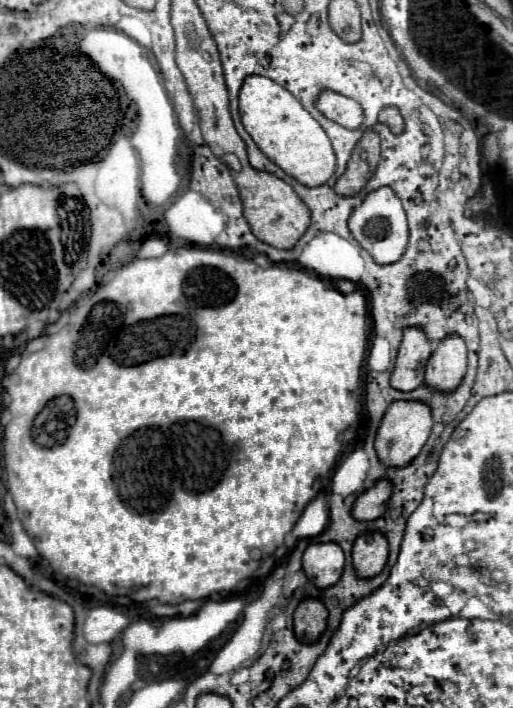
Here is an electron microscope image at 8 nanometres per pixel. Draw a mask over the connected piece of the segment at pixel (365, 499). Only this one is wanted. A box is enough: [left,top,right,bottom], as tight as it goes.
[353,479,391,521]

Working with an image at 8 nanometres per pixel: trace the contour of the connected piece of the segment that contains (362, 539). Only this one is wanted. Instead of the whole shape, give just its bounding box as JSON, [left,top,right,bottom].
[353,531,389,577]

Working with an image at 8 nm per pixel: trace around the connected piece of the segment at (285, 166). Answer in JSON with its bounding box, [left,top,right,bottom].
[239,75,335,187]

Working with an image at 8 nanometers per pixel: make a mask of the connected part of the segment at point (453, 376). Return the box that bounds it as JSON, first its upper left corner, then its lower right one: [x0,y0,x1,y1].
[425,333,467,391]

